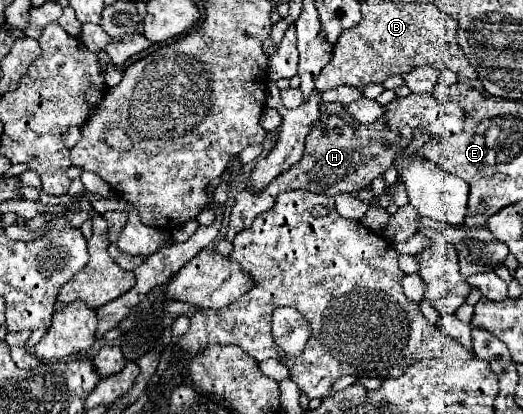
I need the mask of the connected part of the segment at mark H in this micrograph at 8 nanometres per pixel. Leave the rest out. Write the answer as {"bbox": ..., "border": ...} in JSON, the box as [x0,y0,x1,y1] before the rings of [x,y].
{"bbox":[227,94,465,242],"border":[[[409,94],[407,98],[395,98],[385,106],[383,118],[373,124],[359,124],[351,128],[341,118],[325,118],[317,128],[313,128],[305,142],[305,154],[301,160],[291,166],[287,172],[279,174],[263,194],[253,194],[251,190],[243,188],[229,214],[227,226],[227,240],[233,242],[235,234],[249,228],[255,216],[267,212],[275,202],[275,194],[285,190],[307,190],[325,196],[337,196],[343,192],[359,192],[371,184],[371,180],[383,174],[395,160],[399,148],[409,146],[411,132],[415,128],[423,128],[433,136],[451,136],[463,130],[465,114],[455,102],[437,102],[431,94]]]}

